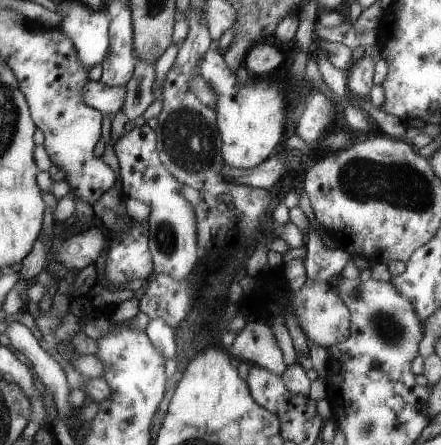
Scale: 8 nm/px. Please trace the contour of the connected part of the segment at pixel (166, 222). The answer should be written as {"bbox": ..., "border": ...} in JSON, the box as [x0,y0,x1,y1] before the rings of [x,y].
{"bbox":[114,124,199,280],"border":[[[148,124],[133,128],[114,145],[114,152],[118,157],[119,173],[121,176],[121,189],[123,197],[139,199],[150,207],[148,217],[148,246],[154,261],[155,274],[171,276],[173,279],[182,280],[186,278],[196,267],[199,260],[198,233],[196,230],[196,215],[194,205],[183,198],[180,190],[183,184],[170,174],[163,165],[157,149],[156,131]]]}

